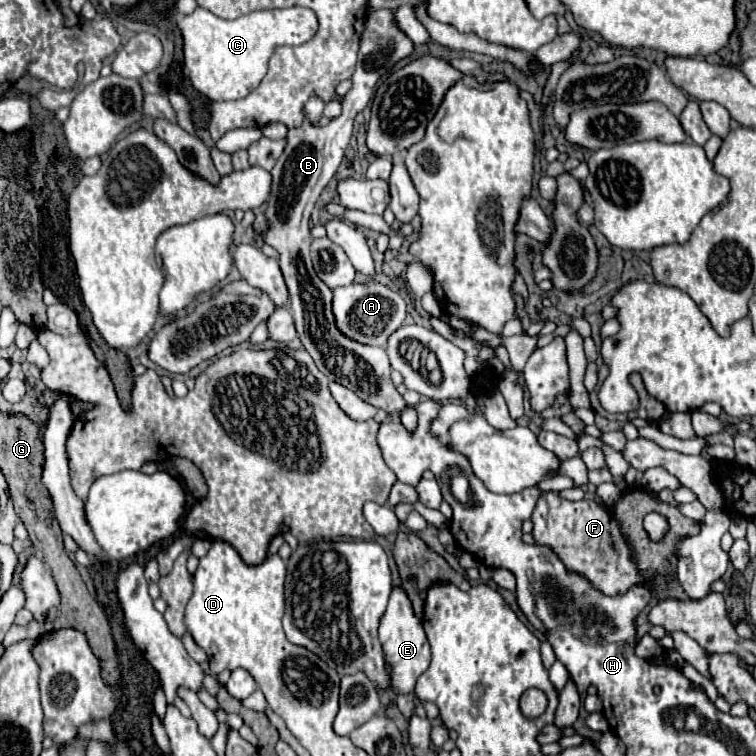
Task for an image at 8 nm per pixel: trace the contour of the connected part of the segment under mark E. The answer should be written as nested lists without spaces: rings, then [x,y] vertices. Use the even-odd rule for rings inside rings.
[[[402,587],[392,589],[388,609],[380,619],[378,637],[380,637],[380,643],[384,647],[386,661],[392,669],[392,687],[400,693],[412,693],[414,685],[416,685],[416,679],[428,669],[430,643],[428,643],[428,639],[424,635],[424,627],[422,627],[420,619],[414,615],[412,603],[410,603],[410,599],[408,599],[408,595]]]

